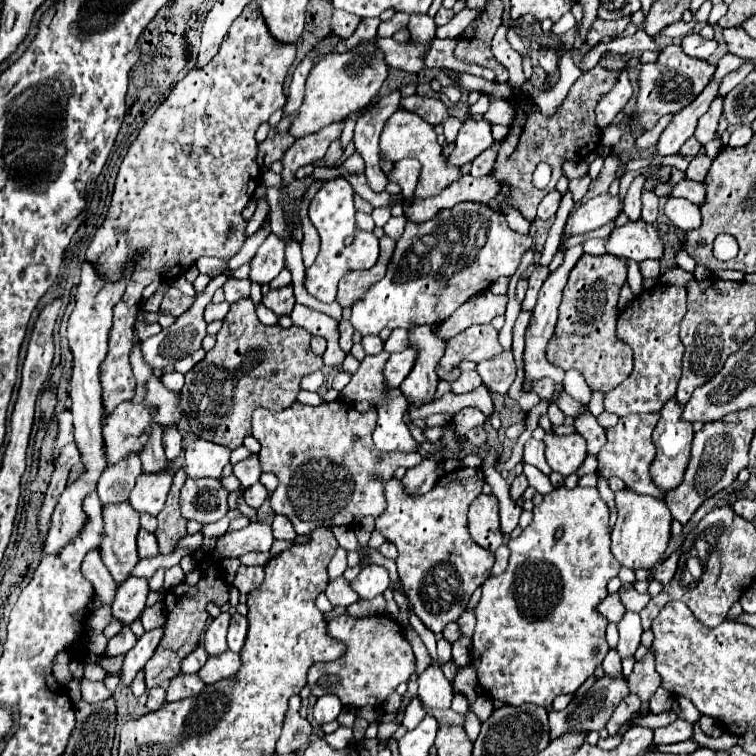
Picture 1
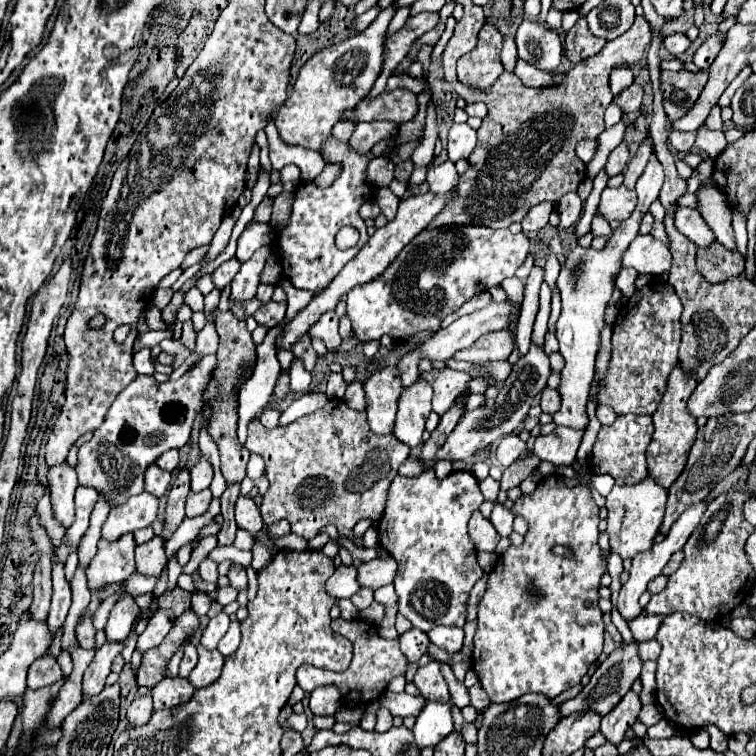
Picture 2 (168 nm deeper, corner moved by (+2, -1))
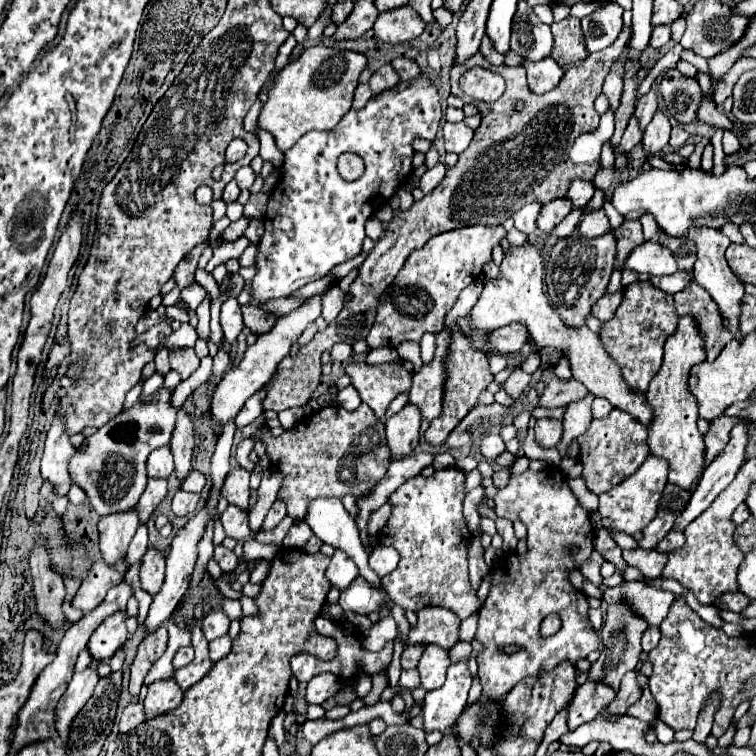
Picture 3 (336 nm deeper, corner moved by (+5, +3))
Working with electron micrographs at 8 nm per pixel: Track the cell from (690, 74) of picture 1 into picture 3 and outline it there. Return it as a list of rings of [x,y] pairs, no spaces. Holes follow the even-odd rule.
[[[670,68],[662,74],[658,92],[664,98],[668,116],[672,116],[678,124],[688,124],[696,118],[696,108],[702,96],[696,78],[686,78],[676,68]]]

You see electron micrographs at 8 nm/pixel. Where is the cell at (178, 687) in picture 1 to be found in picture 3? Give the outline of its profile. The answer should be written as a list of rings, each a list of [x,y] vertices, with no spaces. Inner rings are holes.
[[[158,680],[152,682],[148,686],[148,694],[144,698],[144,710],[146,710],[146,718],[156,718],[168,710],[174,710],[180,706],[184,696],[184,690],[178,688],[176,680]]]

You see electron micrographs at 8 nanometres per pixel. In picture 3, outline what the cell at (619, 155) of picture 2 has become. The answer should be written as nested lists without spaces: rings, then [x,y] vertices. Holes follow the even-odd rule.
[[[632,116],[626,130],[624,130],[624,136],[622,136],[620,144],[616,146],[616,154],[628,154],[640,140],[642,140],[642,134],[640,134],[640,128],[636,124],[636,118]]]

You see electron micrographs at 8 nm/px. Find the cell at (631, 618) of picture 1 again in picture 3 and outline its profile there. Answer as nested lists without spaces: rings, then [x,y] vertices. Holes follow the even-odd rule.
[[[736,424],[732,430],[732,438],[724,452],[704,470],[696,490],[692,492],[692,498],[684,512],[676,518],[674,528],[684,530],[692,520],[696,520],[712,502],[714,498],[734,480],[738,468],[742,466],[744,460],[744,448],[748,442],[748,428],[744,424]]]

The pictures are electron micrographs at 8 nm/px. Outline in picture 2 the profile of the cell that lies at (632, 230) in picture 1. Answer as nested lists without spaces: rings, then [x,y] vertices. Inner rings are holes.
[[[651,234],[637,236],[623,254],[623,266],[633,268],[639,274],[661,276],[671,268],[671,252]]]

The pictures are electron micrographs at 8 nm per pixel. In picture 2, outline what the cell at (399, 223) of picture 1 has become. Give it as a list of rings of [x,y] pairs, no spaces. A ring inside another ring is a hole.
[[[381,188],[377,194],[376,202],[381,208],[382,214],[392,221],[397,213],[400,199],[388,188]]]

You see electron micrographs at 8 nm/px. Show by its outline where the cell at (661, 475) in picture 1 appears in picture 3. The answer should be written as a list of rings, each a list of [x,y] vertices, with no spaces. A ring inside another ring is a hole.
[[[682,316],[678,320],[676,332],[666,340],[662,368],[652,378],[650,388],[646,392],[646,402],[650,404],[650,408],[654,412],[652,422],[648,426],[650,454],[668,460],[668,464],[670,464],[668,482],[678,484],[680,488],[686,488],[686,490],[690,490],[690,486],[700,476],[702,462],[704,462],[704,442],[702,442],[702,434],[698,432],[698,426],[696,426],[696,420],[698,420],[696,398],[688,390],[688,376],[690,376],[692,366],[706,360],[702,340],[704,340],[704,336],[696,328],[696,322],[692,322],[690,316]]]

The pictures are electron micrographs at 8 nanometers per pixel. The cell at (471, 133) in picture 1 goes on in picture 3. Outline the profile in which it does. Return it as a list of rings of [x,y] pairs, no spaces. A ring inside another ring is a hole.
[[[446,122],[444,124],[444,142],[446,142],[446,152],[464,152],[472,140],[472,134],[474,130],[468,128],[464,122],[456,122],[456,124],[450,124]]]

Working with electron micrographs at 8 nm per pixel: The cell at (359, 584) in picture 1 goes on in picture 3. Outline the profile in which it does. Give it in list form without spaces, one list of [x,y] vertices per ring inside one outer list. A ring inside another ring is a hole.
[[[378,546],[370,552],[370,568],[380,576],[384,578],[386,574],[390,574],[396,566],[398,566],[398,552],[390,546]]]

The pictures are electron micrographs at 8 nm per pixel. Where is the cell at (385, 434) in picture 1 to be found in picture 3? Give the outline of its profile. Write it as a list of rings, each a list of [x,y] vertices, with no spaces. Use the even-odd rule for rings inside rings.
[[[348,364],[346,372],[352,378],[352,386],[358,390],[364,404],[368,404],[376,418],[384,418],[390,402],[396,394],[410,388],[412,374],[396,364]]]

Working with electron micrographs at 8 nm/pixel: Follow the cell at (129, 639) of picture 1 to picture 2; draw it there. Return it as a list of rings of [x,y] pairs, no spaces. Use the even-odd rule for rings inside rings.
[[[103,644],[95,652],[93,662],[83,674],[83,698],[95,696],[103,690],[105,678],[111,672],[111,662],[117,654],[121,654],[121,650],[123,650],[123,644]]]

